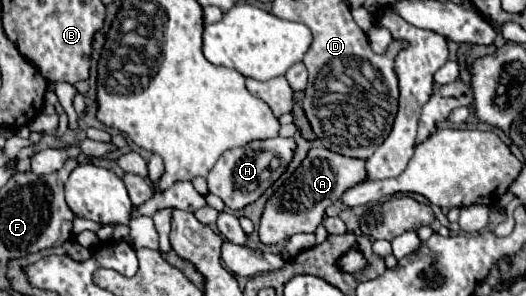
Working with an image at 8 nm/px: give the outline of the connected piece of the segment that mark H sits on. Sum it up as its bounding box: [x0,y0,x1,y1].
[208,137,296,211]

